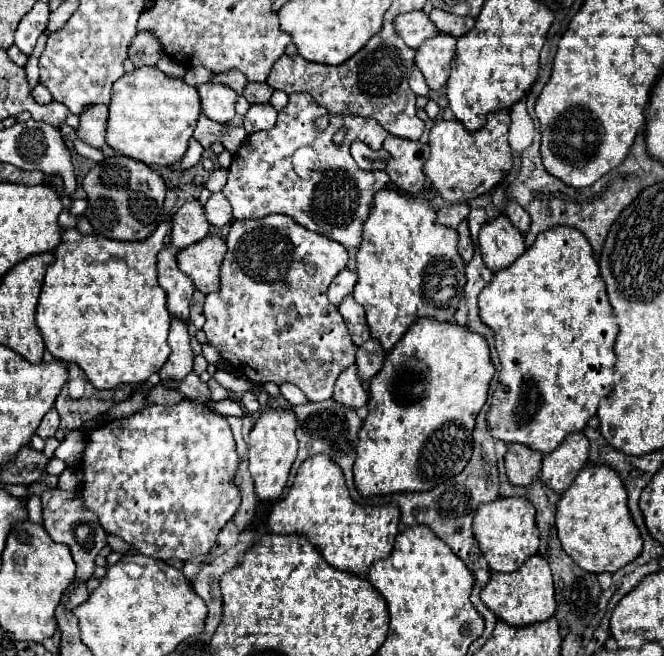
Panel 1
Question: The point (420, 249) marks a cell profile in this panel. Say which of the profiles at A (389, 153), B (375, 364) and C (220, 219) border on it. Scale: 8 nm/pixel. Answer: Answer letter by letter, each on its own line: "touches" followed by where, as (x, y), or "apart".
A: touches (403, 191)
B: touches (380, 344)
C: apart

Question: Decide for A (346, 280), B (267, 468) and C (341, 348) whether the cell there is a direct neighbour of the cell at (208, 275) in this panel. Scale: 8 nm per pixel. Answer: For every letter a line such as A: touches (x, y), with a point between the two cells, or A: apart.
A: apart
B: apart
C: touches (219, 270)

